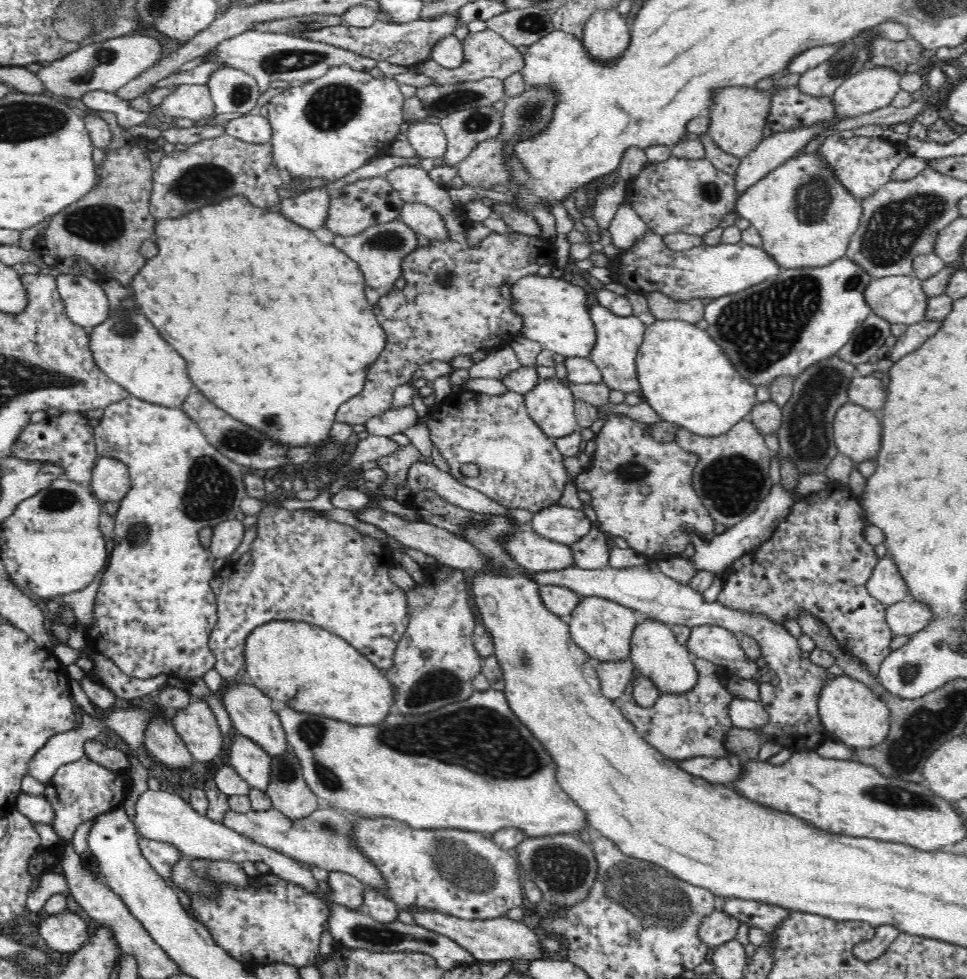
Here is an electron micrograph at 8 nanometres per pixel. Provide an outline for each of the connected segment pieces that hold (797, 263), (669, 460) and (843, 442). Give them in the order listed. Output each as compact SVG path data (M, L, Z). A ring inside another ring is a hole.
M802 153L768 172L762 180L744 189L735 201L735 211L750 221L762 237L762 250L784 269L823 267L844 258L847 245L859 224L860 200L838 184L815 153Z
M610 415L604 430L597 434L594 464L578 480L578 488L592 494L592 508L596 512L598 526L602 532L622 536L638 553L649 558L665 560L678 556L686 550L688 544L694 544L696 538L712 540L716 536L715 521L710 518L706 506L698 495L691 490L692 470L696 470L697 458L678 446L674 441L662 442L646 433L646 425L625 415ZM642 486L648 486L650 492L642 494Z
M848 402L831 418L829 430L840 453L859 464L878 456L880 416Z

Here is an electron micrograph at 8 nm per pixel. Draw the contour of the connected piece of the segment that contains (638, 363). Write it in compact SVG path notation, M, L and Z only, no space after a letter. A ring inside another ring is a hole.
M656 320L644 328L644 342L636 350L635 369L640 393L644 401L666 422L700 436L720 436L727 432L738 420L747 420L748 414L757 404L757 387L745 382L740 376L734 376L734 368L726 362L726 356L710 344L708 334L702 328L681 320Z

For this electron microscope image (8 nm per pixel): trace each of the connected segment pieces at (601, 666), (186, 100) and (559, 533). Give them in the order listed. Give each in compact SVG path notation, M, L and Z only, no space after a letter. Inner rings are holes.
M600 660L595 662L595 674L598 675L599 690L609 699L618 700L618 696L629 694L628 684L634 673L631 660Z
M180 84L177 87L178 90L160 104L160 110L166 116L190 118L202 123L215 115L215 104L211 99L208 86Z
M562 505L538 509L533 513L530 523L534 532L569 547L584 538L593 527L584 511Z

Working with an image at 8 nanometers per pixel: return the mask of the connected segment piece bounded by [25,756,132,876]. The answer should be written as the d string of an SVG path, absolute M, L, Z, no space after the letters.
M84 756L80 760L60 766L44 788L43 798L46 799L54 813L50 826L61 838L61 844L56 851L50 851L50 856L48 851L44 851L44 848L36 850L34 854L28 856L25 868L30 876L40 876L56 867L63 860L61 856L63 848L66 843L71 842L78 826L89 818L94 818L96 814L106 812L106 810L114 808L114 805L122 804L128 796L128 790L132 788L132 781L127 773L111 771Z

